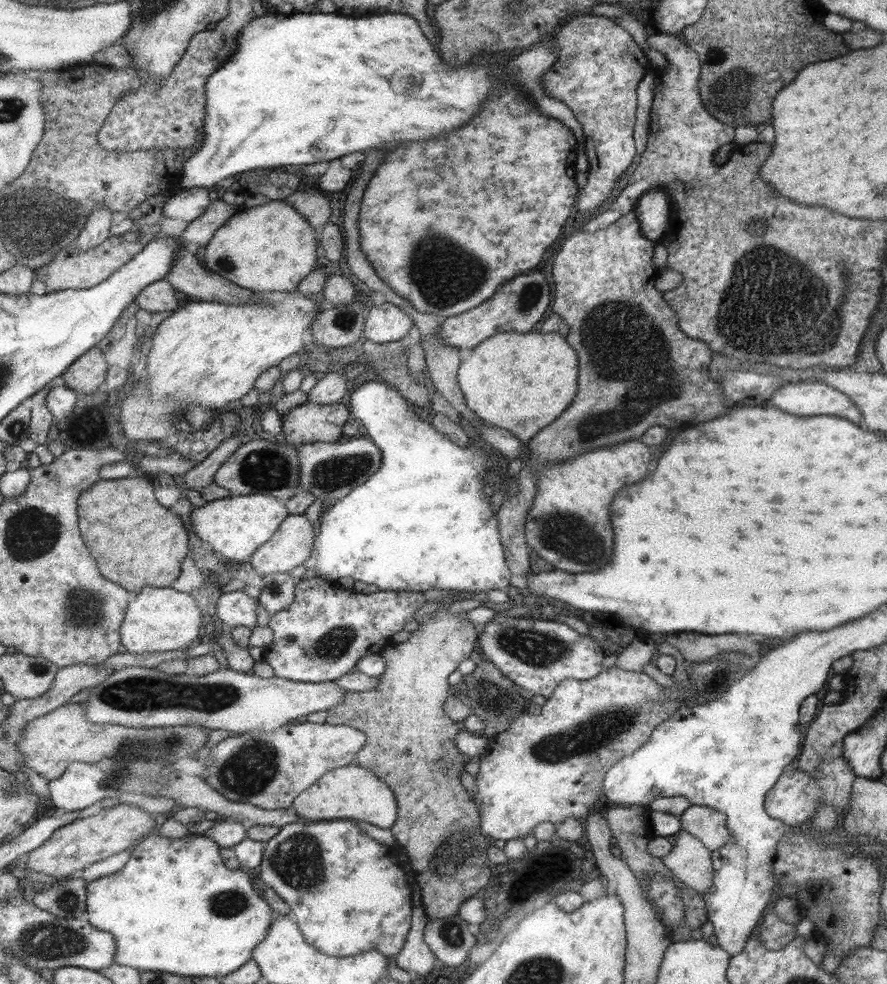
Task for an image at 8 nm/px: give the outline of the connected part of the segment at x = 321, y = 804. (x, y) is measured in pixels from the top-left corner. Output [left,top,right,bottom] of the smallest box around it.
[289,764,397,828]

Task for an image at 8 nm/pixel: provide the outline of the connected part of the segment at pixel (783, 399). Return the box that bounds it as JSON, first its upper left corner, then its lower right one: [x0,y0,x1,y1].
[767,379,860,425]

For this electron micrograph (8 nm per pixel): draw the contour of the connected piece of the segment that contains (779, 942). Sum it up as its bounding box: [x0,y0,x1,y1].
[755,913,796,950]

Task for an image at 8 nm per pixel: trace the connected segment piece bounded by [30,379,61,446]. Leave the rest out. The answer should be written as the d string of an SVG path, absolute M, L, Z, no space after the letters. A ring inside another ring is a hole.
M54 379L48 387L43 388L33 396L32 407L32 433L30 438L37 444L46 446L50 442L51 424L53 424L54 414L49 410L47 404L47 394L53 388L56 388L61 379Z

